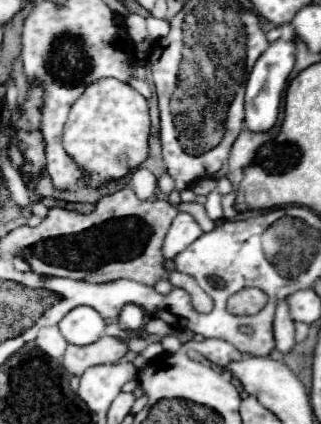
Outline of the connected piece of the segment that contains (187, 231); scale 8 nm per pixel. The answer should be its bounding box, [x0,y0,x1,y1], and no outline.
[162,212,202,258]

